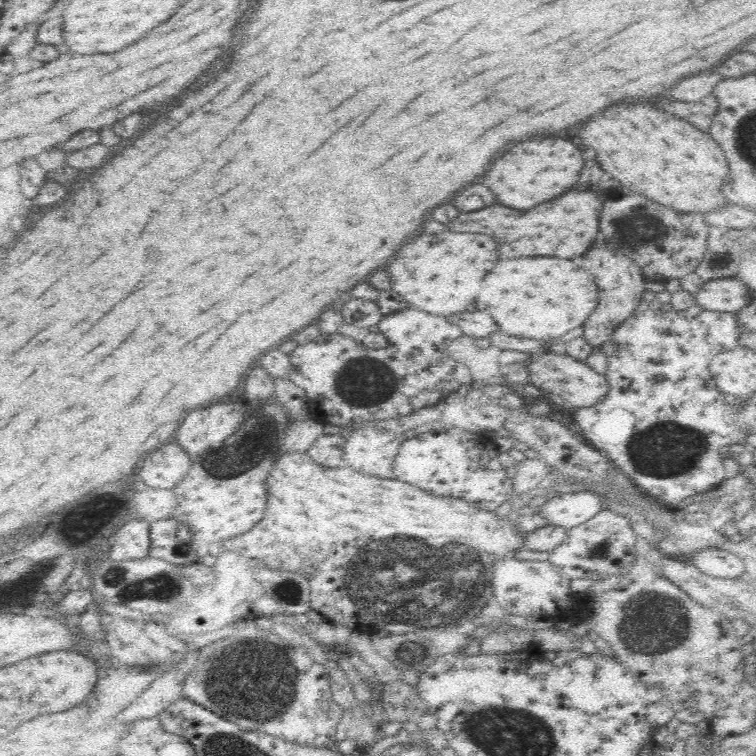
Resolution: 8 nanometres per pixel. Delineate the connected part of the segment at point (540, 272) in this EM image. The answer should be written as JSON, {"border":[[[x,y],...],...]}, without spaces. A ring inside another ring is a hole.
{"border":[[[556,256],[544,258],[514,258],[500,260],[482,280],[482,290],[476,296],[478,308],[488,310],[496,320],[499,330],[510,336],[534,340],[565,340],[566,332],[582,326],[598,306],[599,288],[595,276],[584,270],[574,260],[564,260]]]}

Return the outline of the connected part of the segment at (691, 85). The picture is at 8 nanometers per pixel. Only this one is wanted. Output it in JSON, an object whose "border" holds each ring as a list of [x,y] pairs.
{"border":[[[712,70],[712,74],[706,72],[704,76],[692,76],[692,78],[680,80],[670,90],[670,98],[680,100],[680,102],[699,102],[712,94],[715,86],[722,80],[722,77],[714,70]]]}

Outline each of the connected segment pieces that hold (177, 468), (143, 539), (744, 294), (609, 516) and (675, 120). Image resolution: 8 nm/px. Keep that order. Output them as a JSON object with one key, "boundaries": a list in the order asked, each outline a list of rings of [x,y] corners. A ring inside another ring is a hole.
{"boundaries":[[[[168,444],[148,454],[142,478],[153,489],[173,489],[178,482],[186,478],[192,462],[190,456],[178,444]]],[[[129,519],[117,530],[108,544],[108,557],[117,561],[149,557],[151,550],[151,524],[146,519]]],[[[724,276],[722,279],[703,281],[692,291],[696,298],[696,304],[702,307],[711,307],[717,312],[738,313],[748,302],[752,302],[752,291],[746,285],[740,283],[732,276]]],[[[603,508],[587,522],[572,528],[568,532],[568,539],[562,542],[544,558],[566,580],[588,578],[588,580],[606,580],[614,574],[621,577],[635,566],[637,554],[637,534],[633,530],[631,520],[610,510]]],[[[616,104],[592,116],[580,128],[582,132],[578,138],[574,138],[574,142],[596,150],[596,160],[602,164],[602,168],[630,187],[630,190],[664,206],[671,206],[679,212],[701,215],[718,210],[729,203],[720,189],[729,176],[728,159],[718,141],[712,138],[708,131],[696,128],[690,121],[664,110],[660,112],[656,108],[650,108],[648,104]]]]}

